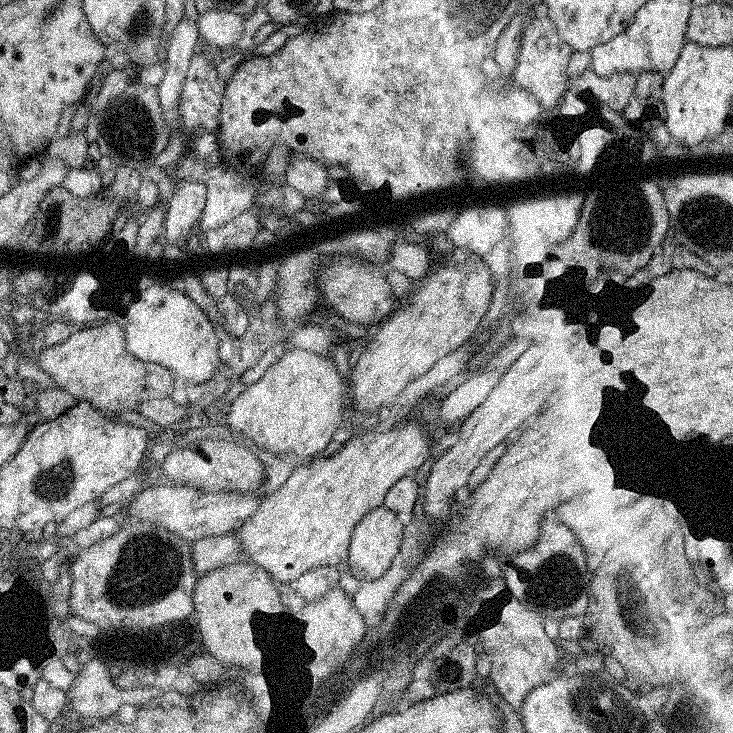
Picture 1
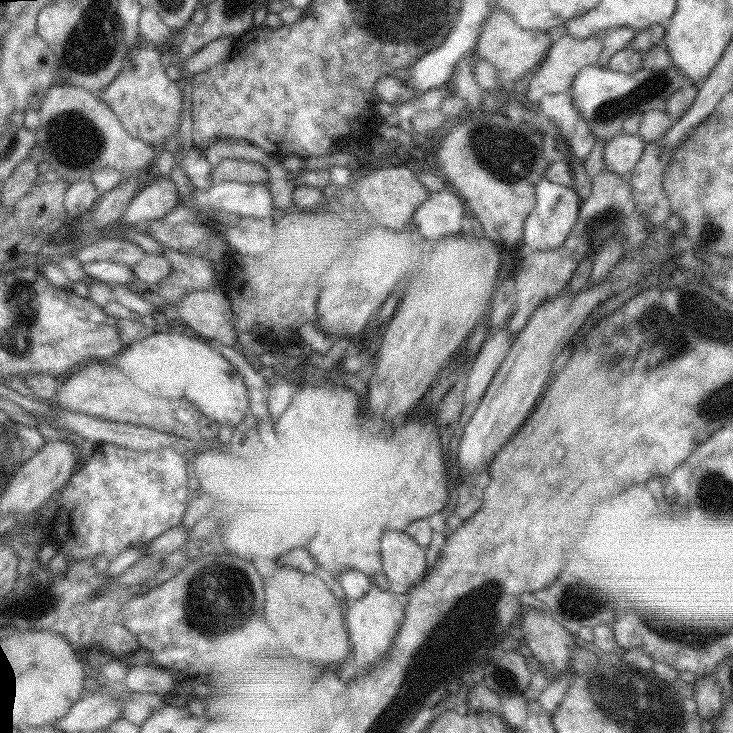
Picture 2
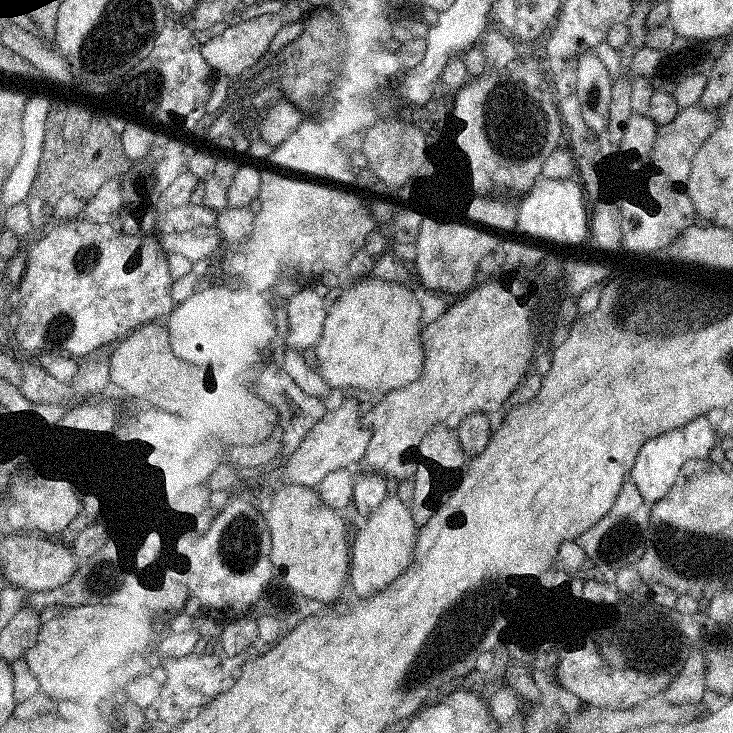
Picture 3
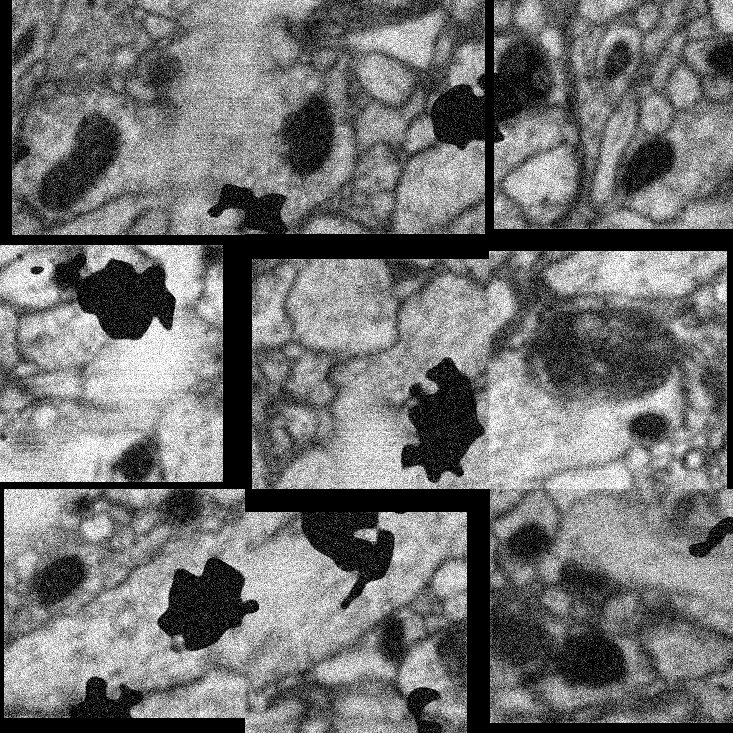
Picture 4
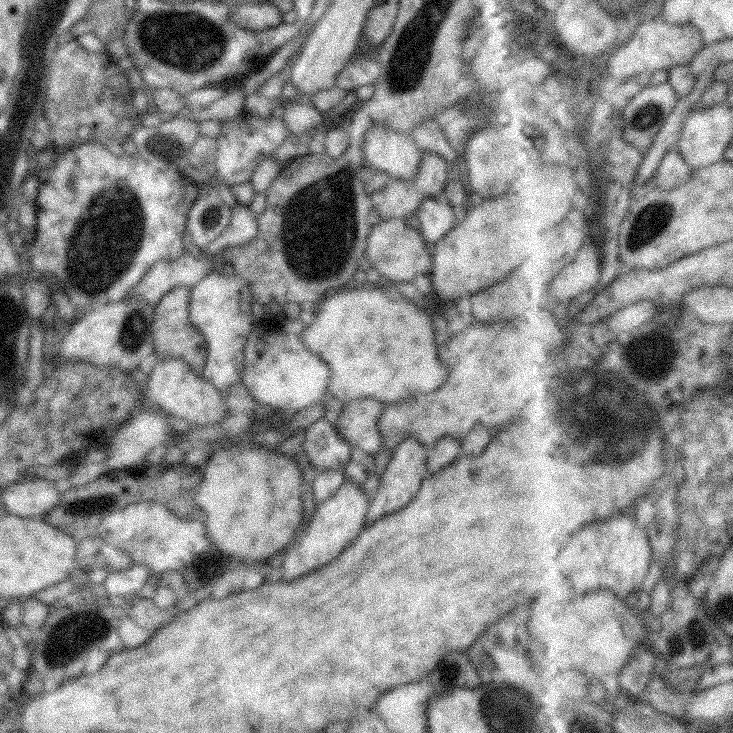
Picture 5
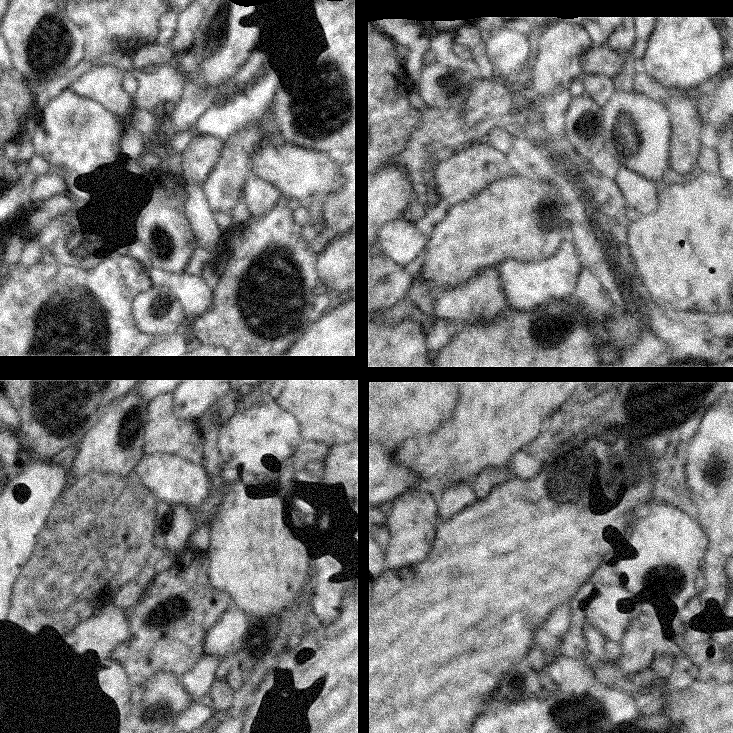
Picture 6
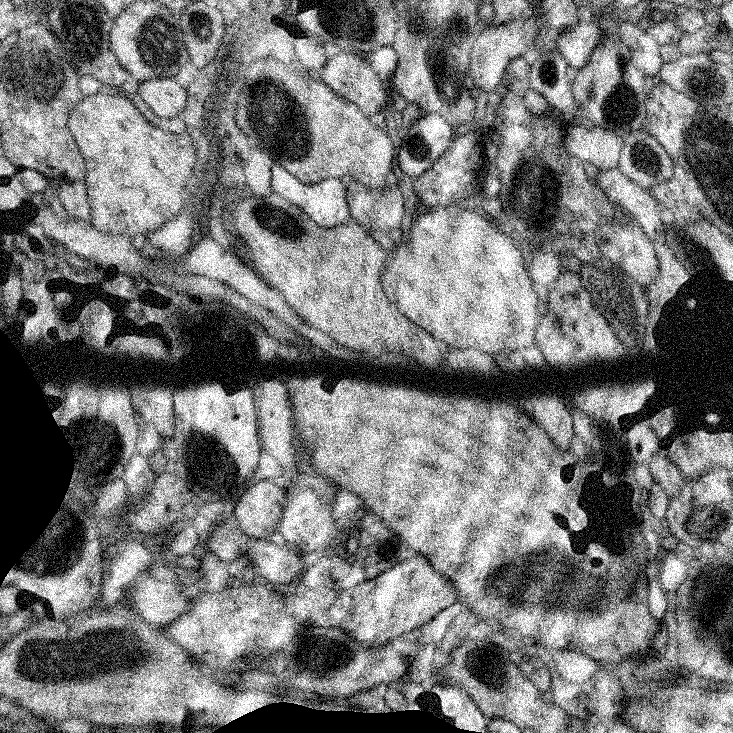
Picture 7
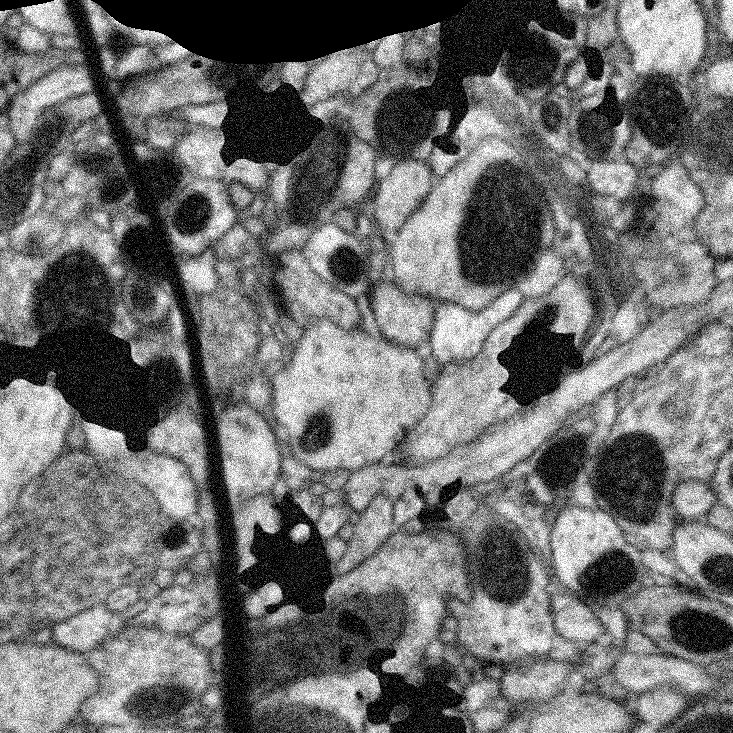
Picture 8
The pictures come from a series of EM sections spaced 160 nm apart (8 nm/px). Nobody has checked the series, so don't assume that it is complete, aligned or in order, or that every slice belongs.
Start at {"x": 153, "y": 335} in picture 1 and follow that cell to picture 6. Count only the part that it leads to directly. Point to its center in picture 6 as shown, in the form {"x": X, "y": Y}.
{"x": 201, "y": 388}

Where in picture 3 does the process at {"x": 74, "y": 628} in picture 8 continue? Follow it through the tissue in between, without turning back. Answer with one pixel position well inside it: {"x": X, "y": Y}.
{"x": 38, "y": 566}

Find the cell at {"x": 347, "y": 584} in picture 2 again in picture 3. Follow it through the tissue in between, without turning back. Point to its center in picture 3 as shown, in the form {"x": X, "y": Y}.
{"x": 371, "y": 489}

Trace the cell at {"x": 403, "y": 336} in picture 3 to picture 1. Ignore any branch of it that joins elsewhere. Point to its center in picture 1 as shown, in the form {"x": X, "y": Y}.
{"x": 301, "y": 404}

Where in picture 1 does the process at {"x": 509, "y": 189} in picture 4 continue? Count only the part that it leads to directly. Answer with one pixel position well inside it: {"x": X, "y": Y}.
{"x": 558, "y": 209}

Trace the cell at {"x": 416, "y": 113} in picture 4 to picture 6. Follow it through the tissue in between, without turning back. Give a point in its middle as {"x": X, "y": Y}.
{"x": 386, "y": 196}

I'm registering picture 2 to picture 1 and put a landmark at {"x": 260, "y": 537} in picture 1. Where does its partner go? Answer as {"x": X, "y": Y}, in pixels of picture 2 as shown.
{"x": 311, "y": 568}

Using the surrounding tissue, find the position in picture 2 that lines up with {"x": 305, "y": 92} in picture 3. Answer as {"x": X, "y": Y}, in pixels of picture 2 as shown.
{"x": 254, "y": 117}

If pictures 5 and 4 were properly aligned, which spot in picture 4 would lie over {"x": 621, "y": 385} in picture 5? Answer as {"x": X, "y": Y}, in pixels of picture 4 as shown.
{"x": 608, "y": 337}

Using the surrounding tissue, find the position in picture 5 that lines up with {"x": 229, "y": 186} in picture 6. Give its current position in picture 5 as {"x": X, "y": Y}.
{"x": 306, "y": 126}

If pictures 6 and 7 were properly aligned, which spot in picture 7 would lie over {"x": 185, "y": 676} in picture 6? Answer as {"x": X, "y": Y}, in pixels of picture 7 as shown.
{"x": 686, "y": 498}

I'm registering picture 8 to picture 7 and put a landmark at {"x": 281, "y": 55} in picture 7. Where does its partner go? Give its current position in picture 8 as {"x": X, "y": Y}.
{"x": 484, "y": 156}

